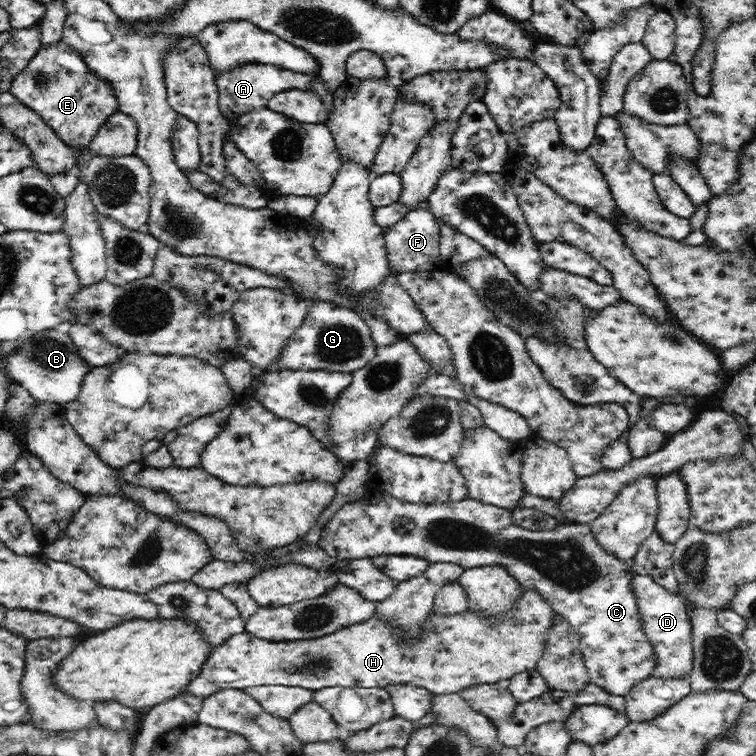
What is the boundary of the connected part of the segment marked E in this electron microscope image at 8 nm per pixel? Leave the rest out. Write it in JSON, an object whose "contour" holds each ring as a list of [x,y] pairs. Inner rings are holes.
{"contour":[[[62,40],[43,44],[29,60],[29,64],[18,72],[9,91],[36,115],[66,144],[82,144],[86,148],[96,136],[98,126],[117,111],[114,92],[108,84],[97,78],[85,65],[82,56]]]}

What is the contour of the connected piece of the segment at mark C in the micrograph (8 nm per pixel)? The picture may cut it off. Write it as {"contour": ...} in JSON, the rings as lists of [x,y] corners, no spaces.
{"contour":[[[372,475],[367,484],[366,493],[360,498],[353,501],[346,501],[342,506],[336,509],[336,512],[319,528],[319,546],[326,549],[326,553],[334,558],[337,562],[348,560],[348,558],[374,558],[376,556],[383,555],[409,555],[424,558],[428,562],[432,563],[453,563],[463,569],[469,569],[472,567],[480,567],[484,565],[498,565],[506,566],[511,570],[513,578],[520,584],[529,586],[529,588],[536,588],[536,591],[540,592],[548,603],[551,604],[552,611],[562,614],[570,622],[570,625],[577,630],[579,649],[581,650],[582,660],[589,674],[589,680],[591,684],[601,687],[609,694],[616,696],[624,696],[628,693],[630,688],[634,684],[645,680],[650,675],[654,675],[656,666],[658,666],[658,656],[656,656],[656,649],[652,645],[652,641],[648,640],[646,635],[646,629],[643,622],[643,614],[638,604],[638,595],[633,588],[632,582],[637,576],[635,568],[631,566],[631,562],[621,560],[616,554],[609,552],[600,541],[596,538],[596,533],[592,531],[591,523],[568,523],[556,524],[552,530],[545,530],[542,532],[532,532],[524,528],[518,528],[514,526],[511,521],[509,509],[502,508],[493,504],[486,504],[482,501],[466,497],[464,500],[456,502],[446,501],[443,503],[420,503],[405,501],[404,499],[396,498],[390,494],[390,484],[384,483],[375,475]]]}

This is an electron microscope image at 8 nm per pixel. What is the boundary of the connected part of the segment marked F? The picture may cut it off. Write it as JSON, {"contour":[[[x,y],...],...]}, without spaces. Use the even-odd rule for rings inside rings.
{"contour":[[[428,207],[410,212],[396,224],[384,228],[385,247],[390,272],[434,271],[445,267],[439,253],[437,218]]]}

